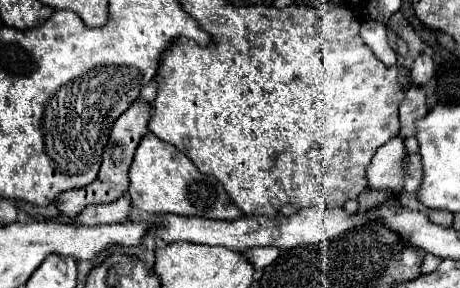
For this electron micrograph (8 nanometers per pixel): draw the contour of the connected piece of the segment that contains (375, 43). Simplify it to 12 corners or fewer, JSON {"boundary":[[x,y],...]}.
{"boundary":[[363,22],[361,38],[385,66],[397,64],[385,24]]}

